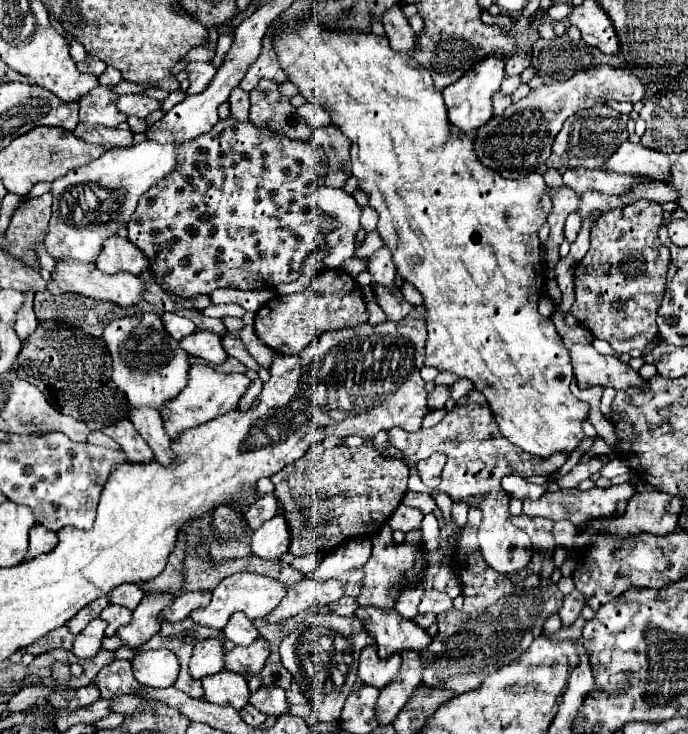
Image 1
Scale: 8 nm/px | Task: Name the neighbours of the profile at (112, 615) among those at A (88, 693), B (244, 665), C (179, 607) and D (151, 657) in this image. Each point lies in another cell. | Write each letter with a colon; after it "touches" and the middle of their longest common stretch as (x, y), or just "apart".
A: apart
B: apart
C: apart
D: apart

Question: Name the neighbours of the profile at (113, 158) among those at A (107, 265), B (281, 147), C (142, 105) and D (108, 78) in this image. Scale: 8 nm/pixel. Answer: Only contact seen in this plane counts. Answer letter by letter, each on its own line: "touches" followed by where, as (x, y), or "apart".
A: touches (103, 248)
B: touches (157, 183)
C: apart
D: apart

